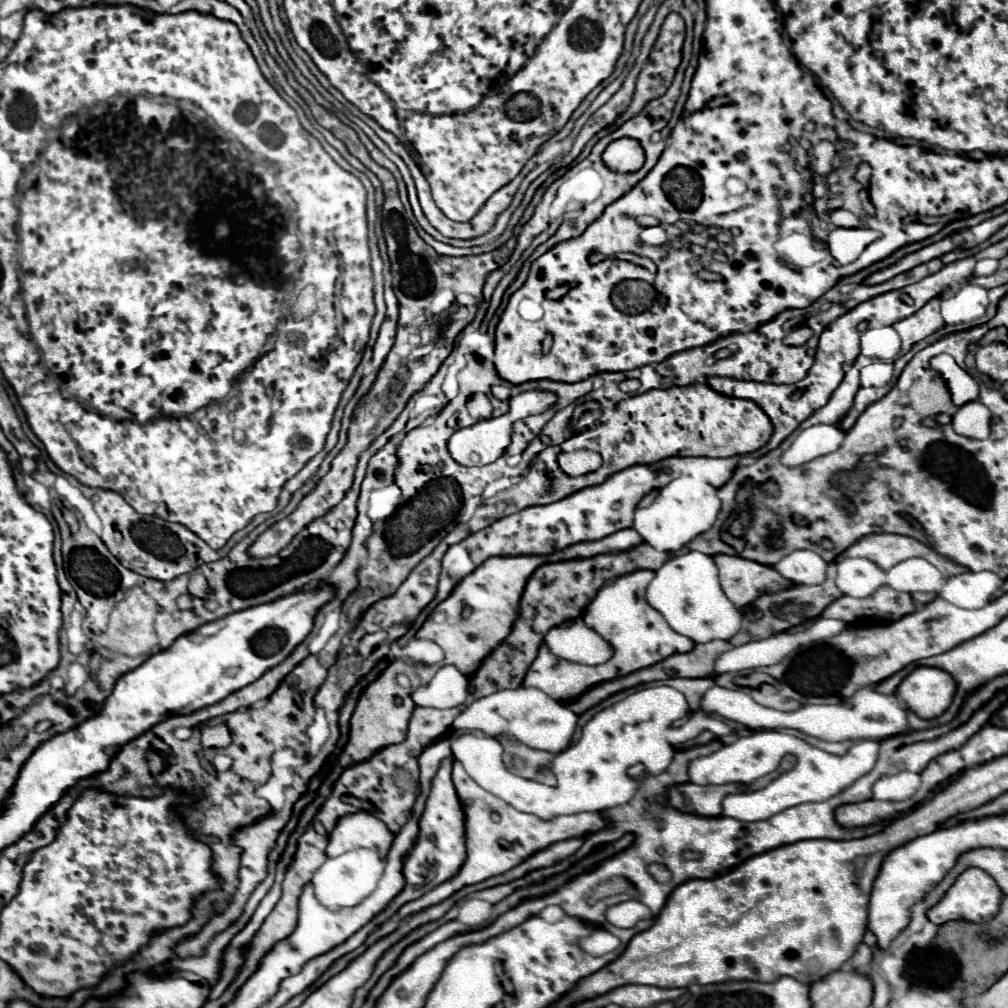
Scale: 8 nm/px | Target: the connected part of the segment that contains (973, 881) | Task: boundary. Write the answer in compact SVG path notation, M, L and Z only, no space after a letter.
M968 868L966 872L962 872L956 882L948 888L948 892L942 896L942 900L938 904L934 904L926 916L932 924L940 926L944 922L950 920L968 920L968 922L982 922L984 918L996 916L998 908L1000 908L1000 900L1002 900L1002 892L996 886L996 882L992 880L992 876L988 876L988 872L980 870L980 868Z

